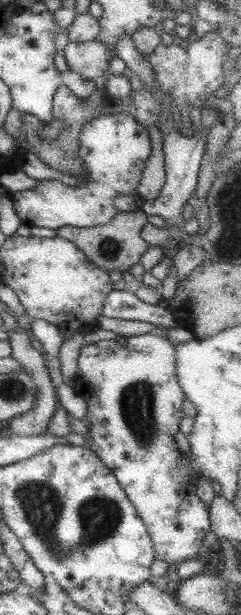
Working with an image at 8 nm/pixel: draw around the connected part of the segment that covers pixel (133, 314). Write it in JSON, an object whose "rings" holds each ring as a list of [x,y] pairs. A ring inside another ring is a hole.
{"rings":[[[130,288],[110,290],[104,298],[99,314],[104,317],[112,317],[112,319],[146,321],[146,323],[152,323],[153,326],[166,328],[179,324],[170,311],[138,300]]]}

